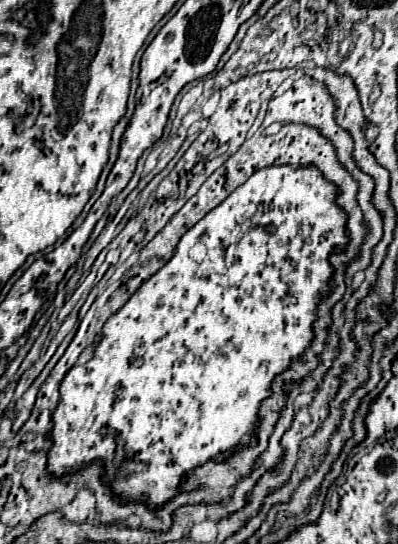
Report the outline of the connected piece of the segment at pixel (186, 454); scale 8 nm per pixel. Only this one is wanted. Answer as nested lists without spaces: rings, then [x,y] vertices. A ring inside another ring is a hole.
[[[270,166],[254,172],[220,206],[216,206],[196,226],[192,226],[178,242],[172,260],[166,262],[150,280],[146,280],[140,290],[114,316],[108,318],[102,328],[104,338],[94,348],[94,358],[82,366],[74,366],[62,380],[62,406],[58,406],[58,410],[54,412],[54,450],[50,450],[50,470],[54,470],[56,476],[62,476],[74,472],[76,468],[88,464],[94,458],[104,458],[104,464],[108,468],[108,482],[114,492],[124,494],[126,500],[146,498],[148,504],[156,506],[176,494],[176,486],[182,474],[216,456],[218,450],[230,450],[234,442],[254,444],[252,430],[258,420],[258,404],[262,398],[268,396],[268,386],[274,374],[282,372],[282,366],[286,366],[286,362],[290,362],[294,354],[302,354],[304,346],[310,342],[310,322],[314,320],[314,306],[318,304],[318,298],[322,298],[322,294],[328,294],[328,278],[332,274],[332,268],[328,266],[328,254],[336,246],[342,248],[346,244],[346,214],[334,204],[334,196],[336,186],[326,182],[314,166]],[[196,242],[202,242],[206,246],[206,256],[200,264],[190,258],[190,248]]]

